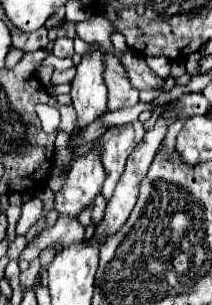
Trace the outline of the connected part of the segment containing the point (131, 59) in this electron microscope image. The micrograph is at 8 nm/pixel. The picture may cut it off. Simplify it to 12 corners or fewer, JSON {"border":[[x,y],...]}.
{"border":[[140,52],[120,60],[138,90],[160,90],[164,78],[152,72]]}

